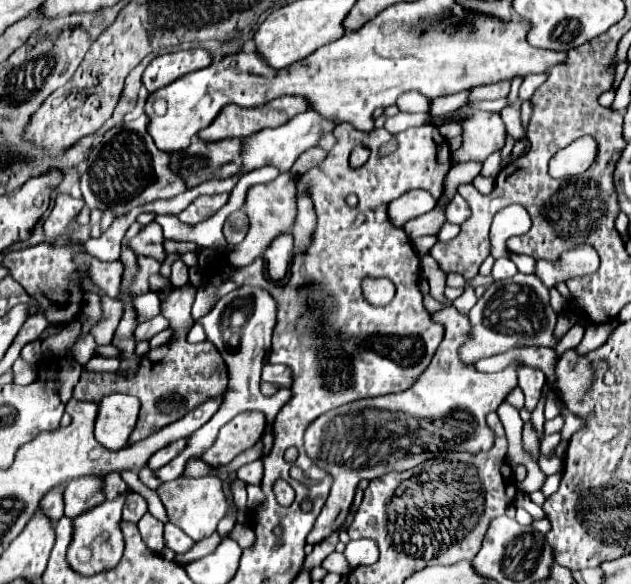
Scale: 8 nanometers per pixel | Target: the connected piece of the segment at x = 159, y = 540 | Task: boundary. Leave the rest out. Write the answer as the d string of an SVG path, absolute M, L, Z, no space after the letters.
M149 512L139 520L139 532L141 538L145 540L145 544L153 550L153 552L161 552L165 548L165 536L163 536L163 524L153 518Z

